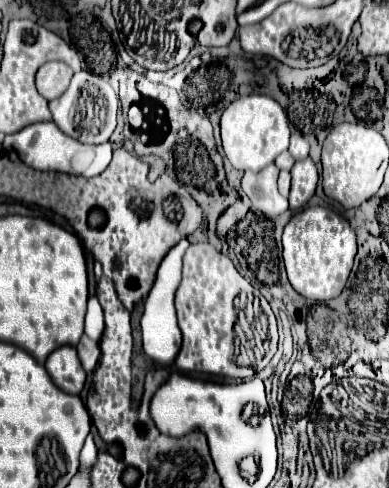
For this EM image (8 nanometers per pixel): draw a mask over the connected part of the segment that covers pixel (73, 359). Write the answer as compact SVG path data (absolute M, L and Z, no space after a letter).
M61 346L45 362L45 368L57 388L69 394L81 394L87 374L77 358L77 350L73 346Z

